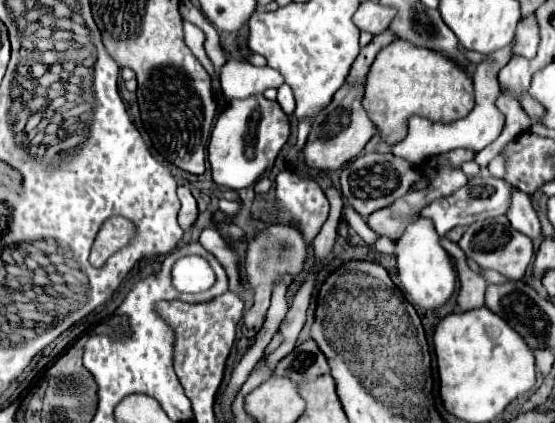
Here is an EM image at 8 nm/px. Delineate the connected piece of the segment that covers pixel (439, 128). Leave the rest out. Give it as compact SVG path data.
M506 46L506 48L490 54L490 60L478 64L478 72L472 76L476 104L474 104L474 110L466 118L460 118L456 122L450 122L450 124L430 122L424 118L410 118L408 136L406 136L406 140L392 146L392 154L410 160L410 164L414 164L414 166L422 166L434 154L444 154L444 152L450 152L454 148L470 148L470 150L478 152L478 150L486 148L488 144L492 144L504 130L504 116L496 108L496 98L500 96L498 72L502 66L508 64L508 60L512 56L510 48L512 46Z

